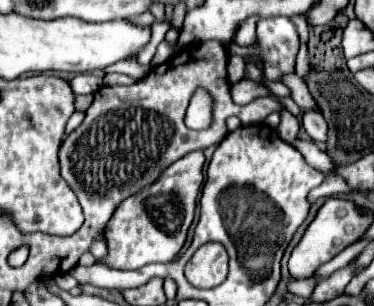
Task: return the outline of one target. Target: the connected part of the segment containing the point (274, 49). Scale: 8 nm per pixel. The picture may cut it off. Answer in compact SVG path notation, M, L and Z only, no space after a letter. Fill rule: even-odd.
M285 16L261 18L257 22L257 46L253 48L233 46L233 48L235 50L231 52L229 46L229 56L257 54L265 64L265 76L269 80L279 80L283 74L293 72L293 60L297 56L299 36L293 22Z

